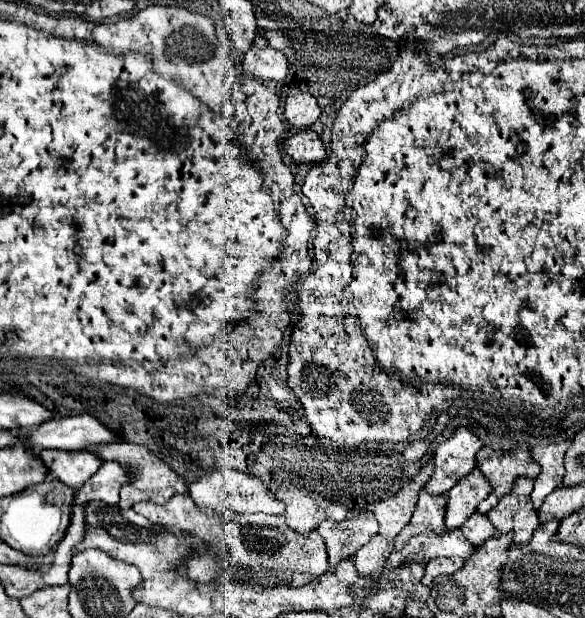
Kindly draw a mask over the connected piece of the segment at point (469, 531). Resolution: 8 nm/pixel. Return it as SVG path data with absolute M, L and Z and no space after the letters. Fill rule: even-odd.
M475 512L463 526L461 526L461 532L463 536L471 542L471 544L483 544L487 538L491 538L491 522L487 520L487 516ZM477 540L477 542L475 542Z

